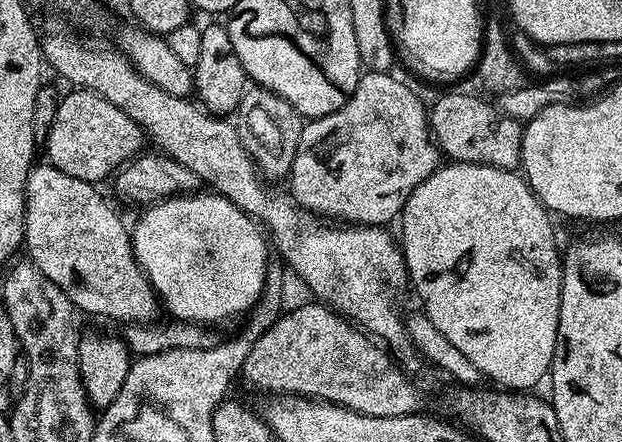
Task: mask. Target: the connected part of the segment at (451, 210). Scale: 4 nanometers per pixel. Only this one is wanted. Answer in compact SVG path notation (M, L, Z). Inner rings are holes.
M450 161L439 164L438 169L420 187L412 191L408 203L402 208L400 222L402 221L402 237L400 233L400 248L402 256L406 259L406 272L412 289L418 292L422 300L421 312L426 314L432 323L436 323L444 339L452 342L452 347L460 351L480 371L487 382L501 387L506 391L530 391L533 385L547 380L550 364L556 351L558 338L558 324L560 323L560 299L562 298L562 258L560 245L554 238L554 225L552 214L543 205L542 200L535 195L530 184L521 172L512 169L501 169L491 165L481 165L471 161Z

